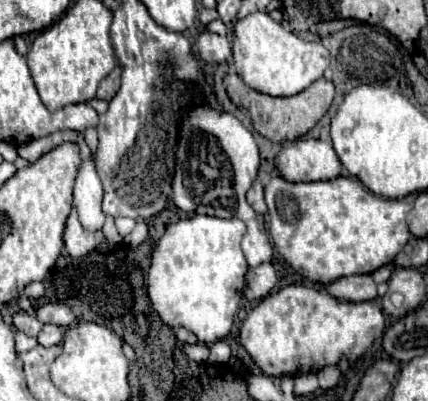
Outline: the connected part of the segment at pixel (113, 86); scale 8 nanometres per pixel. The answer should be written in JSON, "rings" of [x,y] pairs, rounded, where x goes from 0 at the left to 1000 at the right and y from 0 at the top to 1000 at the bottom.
{"rings":[[[271,167],[248,197],[238,197],[238,207],[229,217],[229,232],[224,232],[224,247],[257,252],[271,237],[276,222],[280,222],[280,167]]]}

